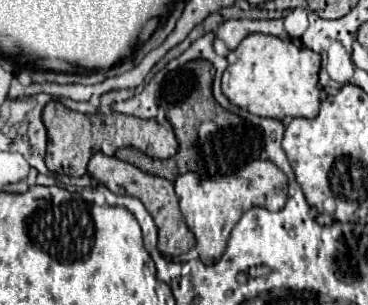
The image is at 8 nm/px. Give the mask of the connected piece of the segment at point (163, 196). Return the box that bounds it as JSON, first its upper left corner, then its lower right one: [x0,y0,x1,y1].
[88,153,196,257]

